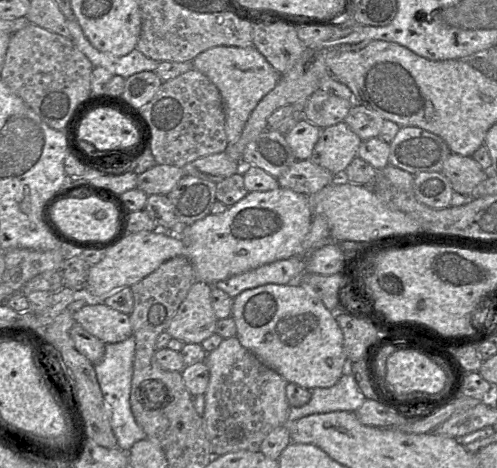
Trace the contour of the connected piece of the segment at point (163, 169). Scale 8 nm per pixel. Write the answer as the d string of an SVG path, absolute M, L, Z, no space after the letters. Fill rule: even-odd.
M156 165L138 175L137 188L149 195L167 195L184 177L182 168Z

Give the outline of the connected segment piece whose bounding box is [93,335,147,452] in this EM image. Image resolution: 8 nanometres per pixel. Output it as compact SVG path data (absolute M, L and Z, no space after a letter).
M131 335L122 342L106 344L102 360L99 363L93 363L118 448L125 452L128 452L135 442L147 438L144 430L136 422L130 404L135 348L135 338Z

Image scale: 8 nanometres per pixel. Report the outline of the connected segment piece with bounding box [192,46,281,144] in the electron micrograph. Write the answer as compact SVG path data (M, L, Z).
M218 46L208 49L192 61L196 69L209 78L219 90L225 109L225 133L228 142L235 143L260 100L275 88L280 80L278 73L254 47L238 48Z

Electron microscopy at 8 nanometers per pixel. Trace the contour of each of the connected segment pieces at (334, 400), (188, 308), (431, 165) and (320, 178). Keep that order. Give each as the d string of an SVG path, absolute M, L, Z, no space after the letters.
M346 371L335 385L329 388L314 388L311 395L310 401L304 406L290 408L288 422L312 414L355 412L366 400L352 373Z
M195 282L172 318L167 332L186 344L201 344L216 333L218 318L211 305L212 286Z
M405 126L390 143L389 164L412 175L442 172L450 154L451 150L440 136L420 127Z
M309 160L296 161L277 181L287 188L305 196L312 196L332 183L335 176L327 169Z

